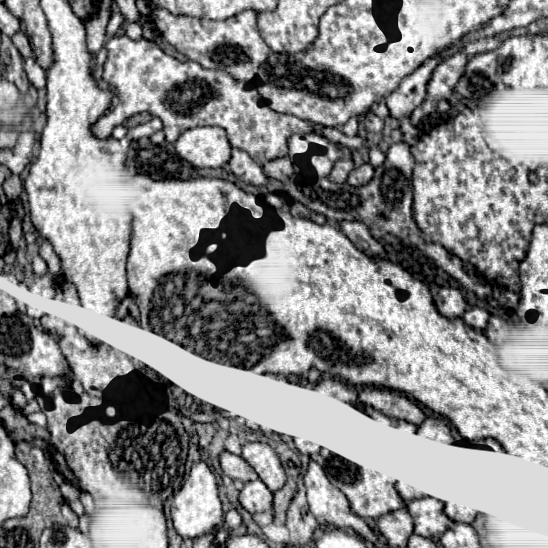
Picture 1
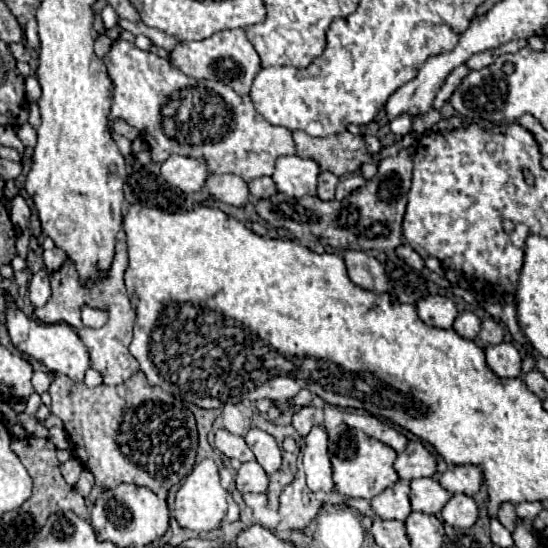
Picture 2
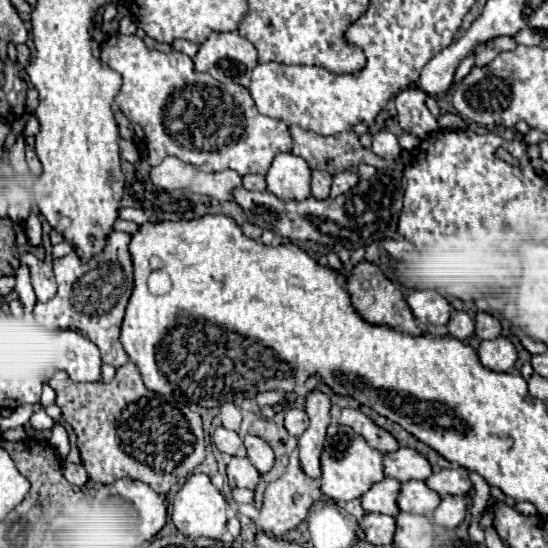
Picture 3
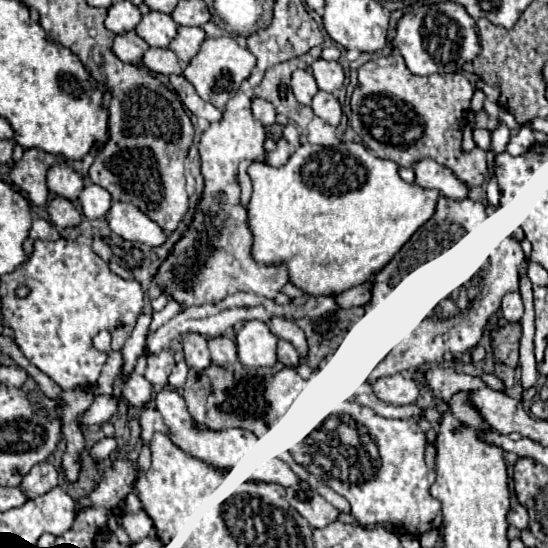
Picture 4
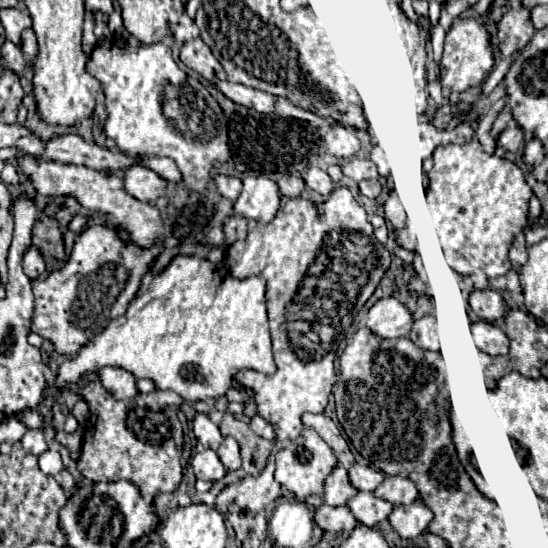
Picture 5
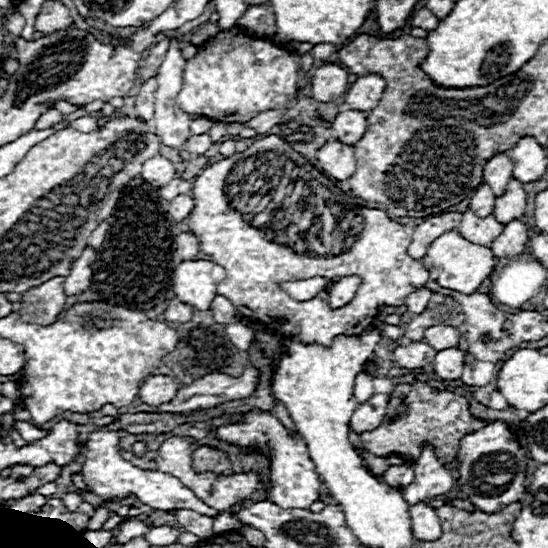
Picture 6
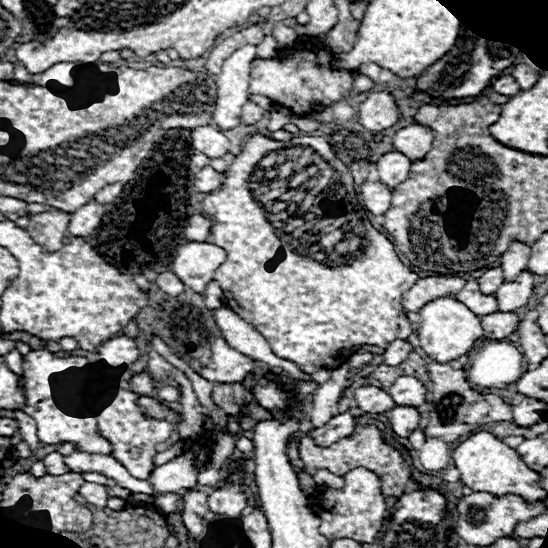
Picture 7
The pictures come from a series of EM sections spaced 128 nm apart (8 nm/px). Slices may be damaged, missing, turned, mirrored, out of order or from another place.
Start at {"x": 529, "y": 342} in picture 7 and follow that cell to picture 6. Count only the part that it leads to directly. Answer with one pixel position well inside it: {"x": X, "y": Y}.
{"x": 546, "y": 247}

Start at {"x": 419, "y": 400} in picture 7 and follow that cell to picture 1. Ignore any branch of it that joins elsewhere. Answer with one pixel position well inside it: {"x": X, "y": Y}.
{"x": 264, "y": 457}

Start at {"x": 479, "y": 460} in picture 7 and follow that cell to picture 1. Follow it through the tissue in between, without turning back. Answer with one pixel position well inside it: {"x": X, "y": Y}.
{"x": 196, "y": 510}

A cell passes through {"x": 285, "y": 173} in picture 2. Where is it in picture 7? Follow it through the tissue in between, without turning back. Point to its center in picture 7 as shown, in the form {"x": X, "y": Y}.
{"x": 195, "y": 263}

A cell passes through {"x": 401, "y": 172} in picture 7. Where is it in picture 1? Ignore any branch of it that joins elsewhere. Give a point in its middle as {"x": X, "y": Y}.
{"x": 477, "y": 318}

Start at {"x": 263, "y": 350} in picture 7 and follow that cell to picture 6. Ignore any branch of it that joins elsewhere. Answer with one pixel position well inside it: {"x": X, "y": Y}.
{"x": 241, "y": 334}

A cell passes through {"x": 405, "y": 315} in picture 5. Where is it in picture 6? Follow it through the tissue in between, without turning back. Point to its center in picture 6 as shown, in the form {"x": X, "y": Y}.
{"x": 337, "y": 158}

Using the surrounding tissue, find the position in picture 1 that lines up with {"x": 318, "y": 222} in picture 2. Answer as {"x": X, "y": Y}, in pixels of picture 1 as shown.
{"x": 326, "y": 201}

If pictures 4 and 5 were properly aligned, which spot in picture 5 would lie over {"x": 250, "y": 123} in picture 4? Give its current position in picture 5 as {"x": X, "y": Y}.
{"x": 281, "y": 416}

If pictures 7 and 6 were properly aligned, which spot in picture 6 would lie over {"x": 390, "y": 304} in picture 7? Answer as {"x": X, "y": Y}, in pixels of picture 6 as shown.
{"x": 394, "y": 265}

